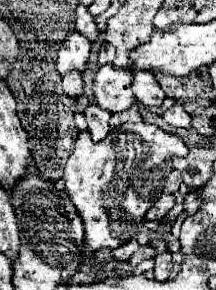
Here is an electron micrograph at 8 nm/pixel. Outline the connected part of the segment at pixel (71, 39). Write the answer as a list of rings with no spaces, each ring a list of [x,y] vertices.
[[[76,31],[68,35],[68,39],[58,49],[56,69],[60,75],[66,75],[68,71],[86,71],[86,61],[90,55],[90,43],[82,39]]]

